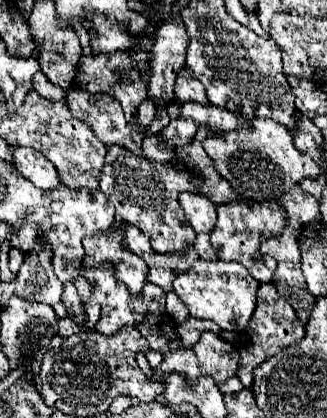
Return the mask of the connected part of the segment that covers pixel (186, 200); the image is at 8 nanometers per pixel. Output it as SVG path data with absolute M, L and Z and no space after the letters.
M183 192L181 194L181 206L185 210L185 218L189 220L189 224L193 226L193 230L199 232L213 232L215 220L217 220L217 210L215 204L205 198L203 194L191 194L191 192Z

